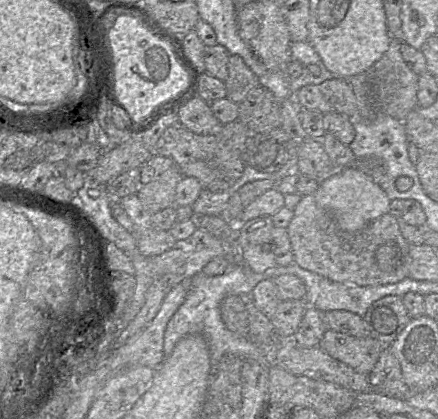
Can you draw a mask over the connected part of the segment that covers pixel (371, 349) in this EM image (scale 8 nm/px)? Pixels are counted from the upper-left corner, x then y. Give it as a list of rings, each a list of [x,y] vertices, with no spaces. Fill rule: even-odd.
[[[326,330],[318,347],[356,372],[369,375],[385,345],[371,336],[358,338]]]

